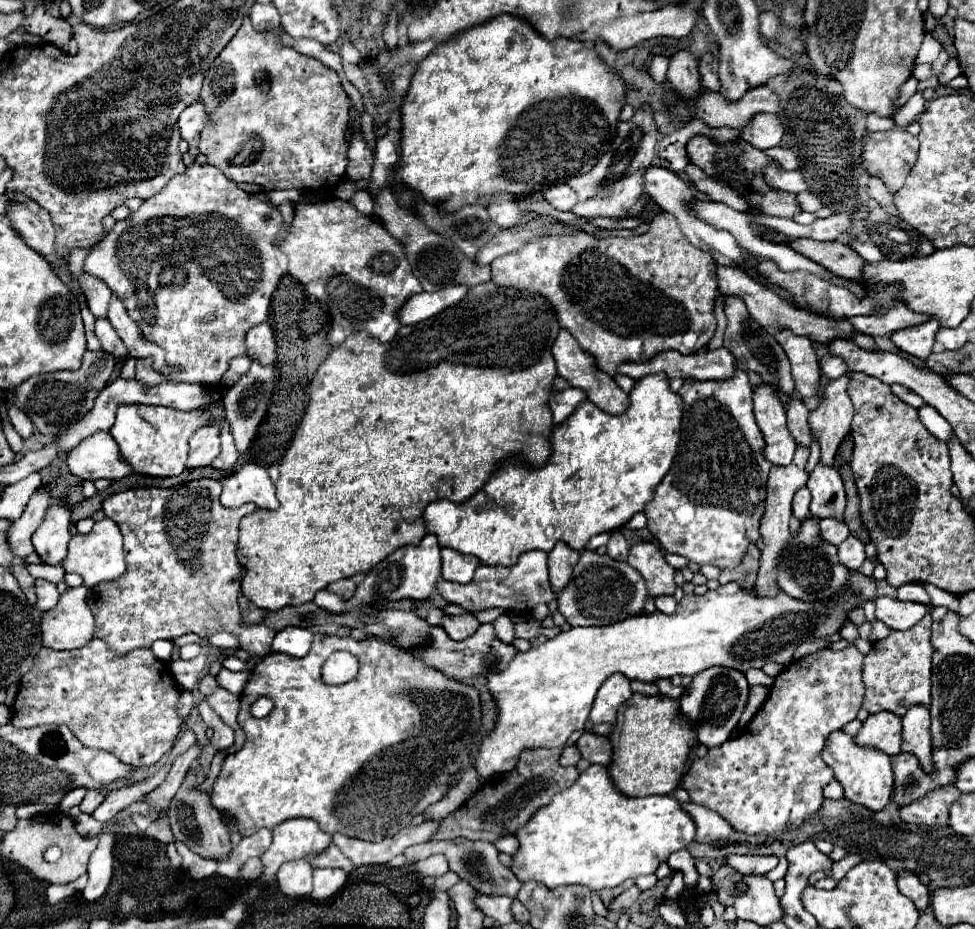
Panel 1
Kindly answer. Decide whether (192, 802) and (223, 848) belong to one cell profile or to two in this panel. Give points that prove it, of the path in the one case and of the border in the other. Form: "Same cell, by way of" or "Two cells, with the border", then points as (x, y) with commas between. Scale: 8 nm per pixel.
Same cell, by way of (209, 825), (221, 850)

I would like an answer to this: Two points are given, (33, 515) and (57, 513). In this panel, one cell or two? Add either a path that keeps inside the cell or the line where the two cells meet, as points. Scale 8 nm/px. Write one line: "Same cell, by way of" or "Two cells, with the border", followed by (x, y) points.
Two cells, with the border (36, 552), (32, 536), (37, 527), (43, 522), (47, 509), (52, 504), (53, 499)

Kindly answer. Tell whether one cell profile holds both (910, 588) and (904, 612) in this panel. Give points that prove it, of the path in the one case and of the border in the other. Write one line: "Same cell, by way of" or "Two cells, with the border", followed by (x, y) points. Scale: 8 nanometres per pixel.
Two cells, with the border (895, 597), (902, 602), (917, 602), (922, 604), (931, 604)

